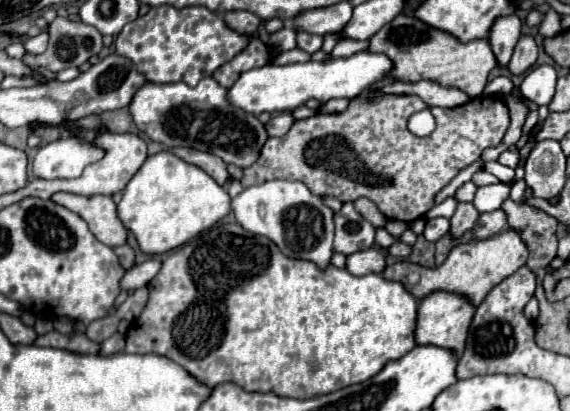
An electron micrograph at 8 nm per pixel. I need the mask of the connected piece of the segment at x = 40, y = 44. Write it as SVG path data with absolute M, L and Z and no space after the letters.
M42 32L42 34L34 36L34 38L28 38L24 42L24 48L26 48L28 54L42 54L46 50L46 46L48 46L48 34L46 32Z

